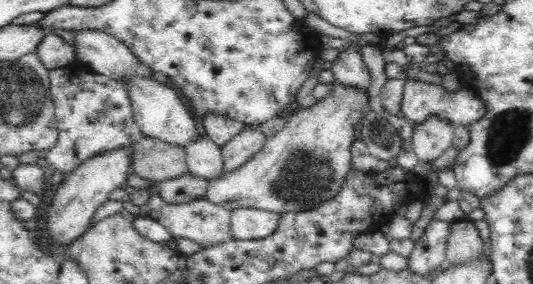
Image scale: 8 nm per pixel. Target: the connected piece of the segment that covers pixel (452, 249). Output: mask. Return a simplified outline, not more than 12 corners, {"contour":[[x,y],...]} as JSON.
{"contour":[[474,221],[451,222],[445,258],[460,265],[482,257]]}

